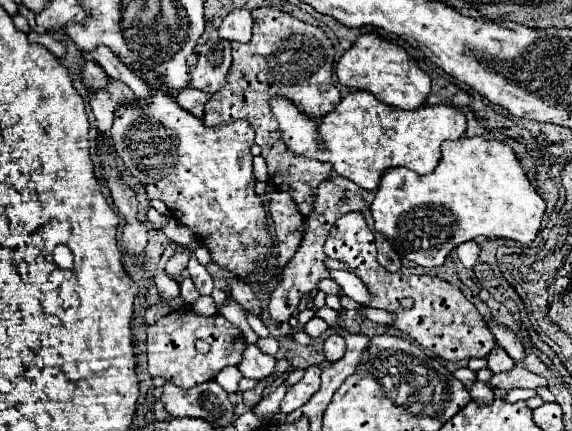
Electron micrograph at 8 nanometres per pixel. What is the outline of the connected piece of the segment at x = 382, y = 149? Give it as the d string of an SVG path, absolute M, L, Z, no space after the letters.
M368 91L348 93L320 123L300 113L288 99L272 99L270 107L292 153L332 163L338 175L366 191L376 191L382 175L392 167L406 167L420 175L434 171L440 161L442 141L458 139L466 131L466 117L456 107L420 105L414 111L404 111L374 99Z

